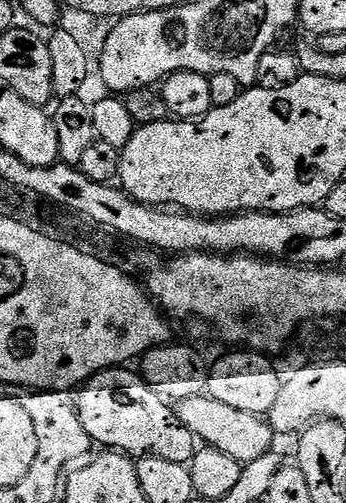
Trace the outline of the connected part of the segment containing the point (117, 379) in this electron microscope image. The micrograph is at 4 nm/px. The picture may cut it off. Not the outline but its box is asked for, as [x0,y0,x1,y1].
[75,368,199,464]

